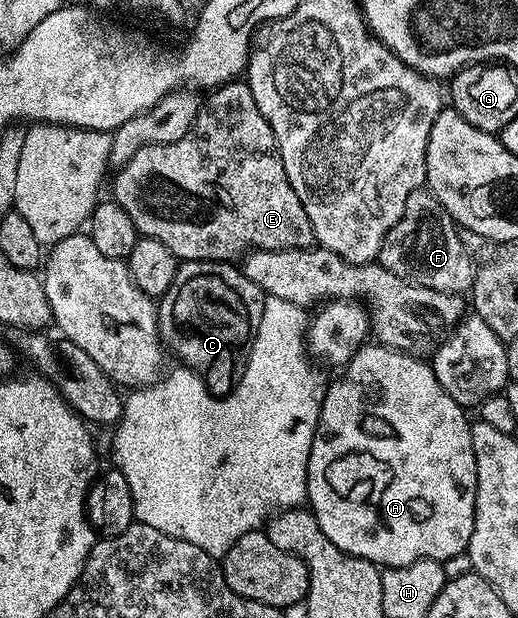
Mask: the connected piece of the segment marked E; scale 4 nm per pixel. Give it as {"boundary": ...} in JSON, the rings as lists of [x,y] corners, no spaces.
{"boundary":[[[246,81],[224,82],[223,85],[214,87],[208,94],[211,95],[205,98],[200,105],[199,115],[193,120],[189,132],[185,132],[185,136],[181,136],[181,140],[177,140],[173,144],[153,144],[141,148],[124,166],[120,166],[114,171],[115,194],[113,194],[113,200],[118,206],[125,208],[125,212],[129,212],[129,220],[133,220],[133,224],[139,229],[142,237],[161,240],[161,244],[165,244],[165,248],[169,248],[169,252],[173,252],[173,256],[183,262],[234,263],[252,250],[305,250],[314,247],[316,245],[315,233],[309,224],[309,216],[305,216],[305,208],[301,204],[297,192],[293,192],[293,184],[289,184],[289,180],[285,176],[283,161],[276,153],[273,128],[269,128],[265,116],[261,116],[261,108],[257,108],[257,100],[253,100],[253,92],[247,86]]]}

